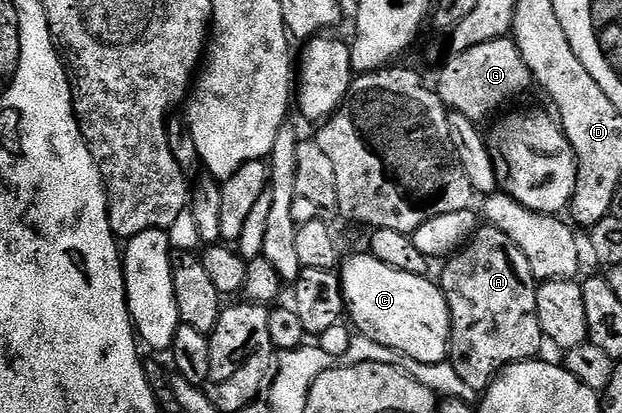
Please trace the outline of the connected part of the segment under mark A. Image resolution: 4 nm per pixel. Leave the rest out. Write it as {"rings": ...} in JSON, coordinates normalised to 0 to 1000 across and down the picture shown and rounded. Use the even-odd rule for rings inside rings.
{"rings":[[[773,545],[752,579],[749,593],[735,605],[712,637],[714,656],[704,671],[704,690],[717,717],[727,777],[727,821],[720,835],[720,864],[730,901],[743,910],[744,925],[756,930],[767,949],[777,949],[791,930],[793,915],[814,886],[828,877],[860,869],[868,835],[878,821],[865,775],[865,678],[852,649],[852,630],[814,562],[799,547]]]}

